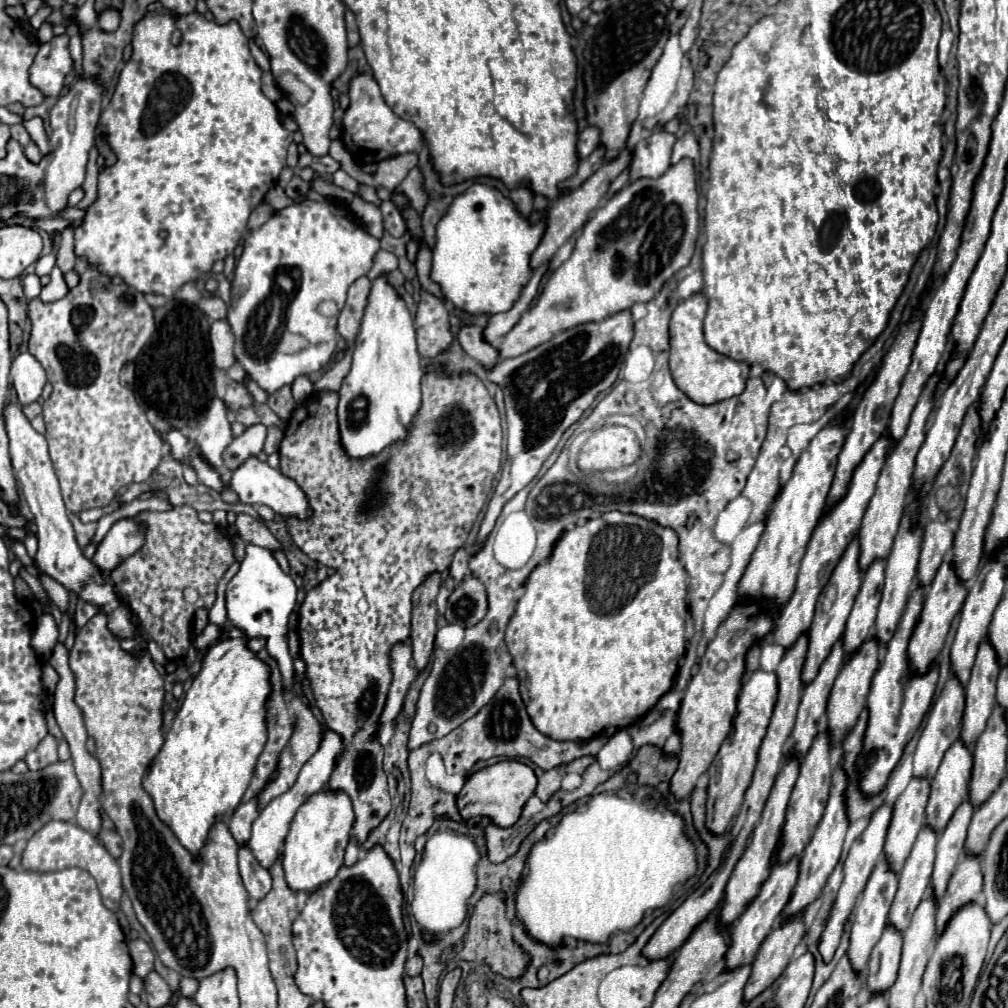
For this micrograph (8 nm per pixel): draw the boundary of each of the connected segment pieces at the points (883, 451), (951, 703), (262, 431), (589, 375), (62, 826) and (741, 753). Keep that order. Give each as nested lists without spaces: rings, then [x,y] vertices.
[[[886,435],[872,445],[872,449],[866,453],[866,457],[862,459],[862,463],[856,467],[856,471],[854,471],[854,475],[852,475],[852,481],[850,481],[850,485],[848,485],[846,497],[844,497],[842,501],[838,501],[826,515],[822,515],[818,527],[814,529],[812,539],[810,539],[808,549],[806,549],[806,555],[804,555],[802,565],[800,565],[796,591],[794,591],[794,595],[790,597],[790,601],[782,607],[782,611],[780,611],[780,621],[776,621],[776,633],[772,633],[772,641],[778,643],[778,645],[782,645],[784,649],[790,649],[800,635],[808,633],[810,623],[812,623],[812,617],[814,617],[814,609],[816,609],[818,595],[820,595],[822,587],[828,583],[828,579],[830,579],[836,563],[840,561],[842,553],[846,551],[848,543],[856,537],[856,533],[858,533],[858,529],[860,529],[864,511],[866,511],[868,501],[872,499],[874,489],[876,489],[876,481],[878,481],[880,469],[882,469],[884,461],[886,461],[888,447],[890,447],[890,439],[888,439]]]
[[[952,677],[942,695],[936,699],[930,715],[928,715],[928,721],[926,721],[926,727],[920,735],[920,741],[916,745],[916,751],[914,751],[914,777],[924,777],[924,779],[932,779],[934,773],[938,771],[940,763],[942,763],[942,757],[944,753],[950,749],[950,745],[960,737],[960,727],[962,727],[962,715],[964,715],[964,689],[962,685],[958,683],[956,677]]]
[[[250,425],[240,437],[234,437],[230,447],[224,451],[224,465],[230,471],[234,471],[250,455],[258,455],[262,451],[264,439],[266,439],[266,425]]]
[[[626,309],[606,317],[604,321],[592,321],[588,325],[564,329],[564,333],[556,333],[556,337],[550,337],[550,341],[540,343],[520,357],[498,361],[492,369],[484,367],[488,381],[502,387],[504,391],[508,443],[502,477],[488,503],[474,551],[482,547],[484,539],[492,531],[504,503],[538,475],[542,463],[556,449],[562,433],[582,417],[600,391],[606,391],[614,385],[632,337],[634,319]]]
[[[50,821],[48,825],[44,825],[28,841],[28,845],[22,853],[22,867],[28,871],[58,871],[58,869],[66,869],[66,867],[86,869],[96,879],[104,905],[110,911],[120,909],[122,879],[120,879],[118,861],[106,851],[106,847],[92,833],[80,829],[78,825],[72,825],[66,821]]]
[[[754,671],[746,677],[744,685],[740,687],[740,697],[736,703],[736,717],[734,717],[734,731],[730,731],[730,735],[724,739],[716,763],[712,763],[712,767],[708,769],[708,803],[706,803],[706,827],[710,833],[714,835],[724,835],[736,813],[740,811],[744,793],[750,785],[754,767],[756,767],[756,755],[758,755],[758,747],[766,735],[770,717],[772,717],[772,709],[776,703],[776,695],[778,695],[778,681],[774,673],[766,673],[766,671]]]

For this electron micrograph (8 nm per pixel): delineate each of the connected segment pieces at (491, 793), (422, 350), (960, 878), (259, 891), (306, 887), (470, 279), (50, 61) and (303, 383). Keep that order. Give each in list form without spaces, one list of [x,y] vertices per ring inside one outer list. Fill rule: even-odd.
[[[498,761],[466,779],[462,791],[456,795],[456,807],[464,821],[472,817],[490,817],[494,825],[512,827],[518,821],[526,801],[534,795],[536,783],[538,779],[528,765],[520,761]]]
[[[422,291],[422,301],[416,311],[416,337],[418,337],[418,353],[422,357],[434,357],[442,349],[446,349],[452,341],[450,325],[448,325],[448,309],[434,295]]]
[[[966,855],[960,859],[944,899],[938,905],[936,911],[936,933],[944,929],[944,921],[960,909],[960,905],[968,905],[968,901],[980,901],[982,893],[982,871],[980,871],[980,857]]]
[[[242,843],[238,849],[238,861],[240,861],[240,875],[244,881],[246,891],[250,893],[252,901],[260,901],[272,887],[272,877],[268,869],[264,869],[252,851],[248,849],[248,843]]]
[[[324,789],[306,799],[290,823],[288,837],[284,841],[284,873],[294,891],[312,893],[320,883],[334,879],[344,863],[344,849],[350,841],[350,829],[354,825],[352,801],[344,791]]]
[[[474,183],[452,201],[436,227],[432,279],[442,287],[444,297],[462,311],[472,315],[508,311],[532,275],[530,255],[542,233],[544,221],[530,225],[498,189]]]
[[[54,35],[52,41],[40,43],[30,65],[30,81],[46,97],[58,97],[64,87],[64,77],[72,71],[68,39],[68,35]]]
[[[304,375],[304,377],[296,377],[296,381],[292,383],[292,395],[296,399],[296,403],[304,403],[308,397],[312,397],[314,393],[314,385],[312,381]]]

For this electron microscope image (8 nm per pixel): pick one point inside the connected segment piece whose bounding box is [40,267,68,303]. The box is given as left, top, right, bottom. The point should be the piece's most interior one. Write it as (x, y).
(56, 289)

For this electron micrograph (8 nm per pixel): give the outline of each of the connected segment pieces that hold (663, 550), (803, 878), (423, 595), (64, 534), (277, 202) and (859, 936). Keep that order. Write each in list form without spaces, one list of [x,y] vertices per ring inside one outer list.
[[[610,511],[602,513],[598,519],[588,521],[582,527],[566,531],[558,539],[550,559],[546,563],[540,563],[530,573],[526,581],[526,593],[518,601],[518,607],[505,631],[508,653],[512,655],[512,663],[518,669],[520,695],[534,727],[542,735],[556,741],[588,741],[606,729],[630,727],[632,723],[638,721],[638,717],[646,715],[658,703],[658,699],[672,687],[678,671],[678,657],[684,654],[684,621],[688,615],[686,591],[688,591],[688,575],[678,559],[678,535],[672,529],[638,515],[624,515],[620,511]]]
[[[838,765],[836,773],[834,773],[834,785],[832,785],[832,791],[830,791],[830,799],[828,799],[824,817],[818,823],[810,843],[806,845],[806,849],[802,853],[802,859],[800,859],[800,865],[798,865],[798,881],[796,881],[796,887],[792,889],[788,905],[782,911],[784,917],[796,917],[796,913],[802,913],[810,903],[814,903],[818,899],[822,887],[826,885],[830,873],[834,871],[834,867],[840,859],[842,843],[844,843],[844,837],[846,837],[846,831],[848,831],[848,819],[846,819],[846,807],[844,807],[844,789],[846,789],[846,773]]]
[[[430,573],[426,581],[422,581],[412,595],[412,657],[416,661],[418,671],[422,671],[434,651],[434,635],[436,635],[436,597],[440,591],[442,579],[440,573]]]
[[[10,389],[6,409],[4,409],[4,421],[6,421],[6,433],[10,439],[10,461],[16,473],[16,481],[22,487],[22,493],[26,497],[26,503],[30,511],[34,513],[34,523],[38,525],[38,553],[34,557],[36,565],[26,568],[28,573],[38,575],[38,569],[46,575],[52,575],[58,583],[62,583],[68,591],[74,591],[78,597],[84,601],[104,609],[108,615],[108,627],[110,631],[122,641],[122,649],[130,653],[140,653],[146,649],[146,643],[138,635],[138,617],[132,613],[128,605],[122,605],[120,595],[114,591],[112,583],[100,575],[100,569],[82,555],[82,549],[76,543],[72,523],[68,519],[68,511],[64,507],[62,495],[60,495],[60,485],[48,455],[48,445],[44,435],[40,435],[28,421],[28,417],[22,413],[20,403],[16,401],[14,389]]]
[[[274,185],[274,187],[266,193],[266,197],[264,197],[264,201],[266,201],[270,207],[274,207],[274,209],[284,209],[286,205],[296,203],[296,201],[302,201],[302,199],[304,199],[304,197],[298,197],[298,199],[286,197],[286,193],[284,193],[284,189],[282,189],[280,185]]]
[[[882,859],[882,861],[874,867],[874,871],[872,871],[868,883],[866,883],[866,887],[864,887],[864,890],[856,900],[856,905],[853,909],[852,927],[850,927],[848,959],[850,959],[852,969],[856,969],[856,973],[860,973],[860,975],[862,975],[864,969],[866,969],[866,963],[868,963],[868,957],[870,957],[874,945],[878,943],[882,931],[886,929],[886,919],[888,919],[888,911],[890,911],[892,899],[894,899],[894,895],[896,895],[896,887],[898,887],[898,875],[894,875],[894,873],[890,871],[890,865]]]

